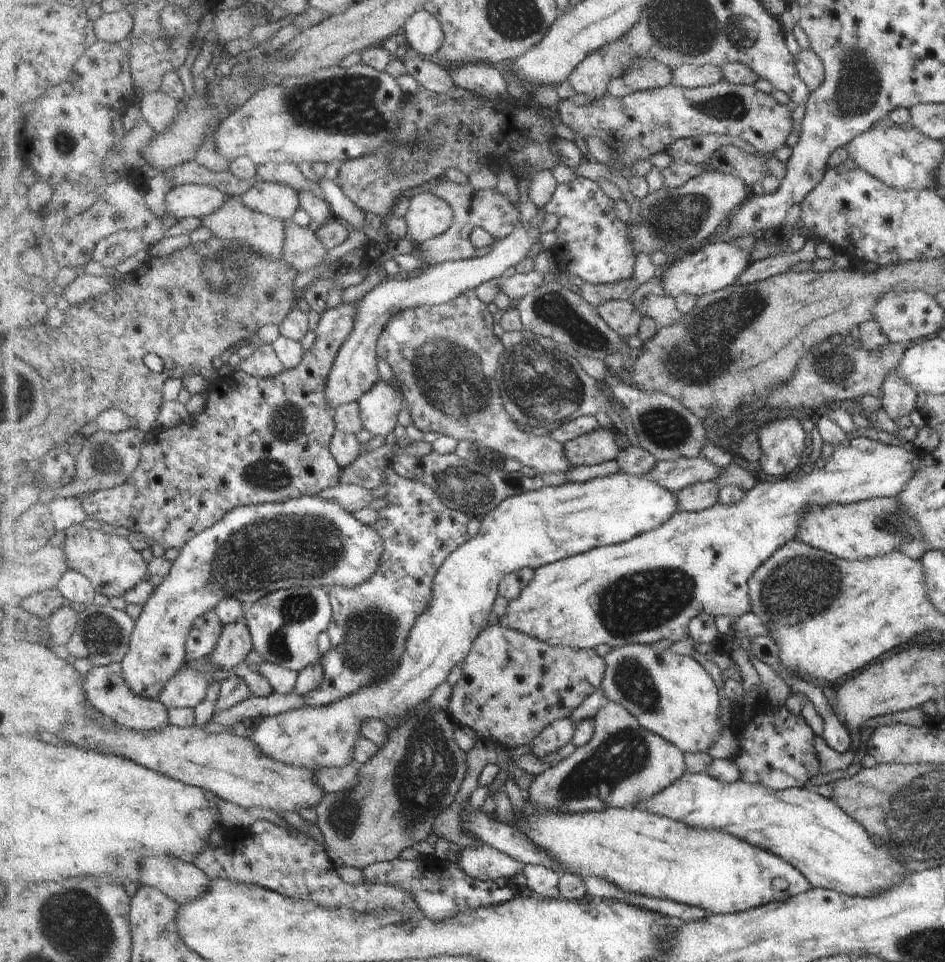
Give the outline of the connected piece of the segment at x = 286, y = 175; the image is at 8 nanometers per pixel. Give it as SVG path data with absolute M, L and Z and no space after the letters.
M267 163L257 167L260 180L272 183L283 183L301 191L311 191L317 196L323 196L323 189L319 184L305 178L295 163Z

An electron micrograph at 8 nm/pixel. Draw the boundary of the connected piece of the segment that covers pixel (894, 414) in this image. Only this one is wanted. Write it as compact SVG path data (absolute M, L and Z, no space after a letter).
M888 371L882 379L881 404L888 417L896 422L901 416L907 416L913 409L915 397L914 390L902 382L893 371Z

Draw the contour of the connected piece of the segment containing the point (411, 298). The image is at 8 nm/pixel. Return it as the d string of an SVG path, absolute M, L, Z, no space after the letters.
M538 208L528 230L524 230L522 226L518 225L511 236L493 244L494 249L491 254L465 259L464 261L426 265L417 277L410 280L398 277L385 278L383 284L379 284L379 286L369 291L360 300L355 328L344 342L344 346L341 347L329 375L325 396L330 405L337 408L339 405L358 402L365 393L368 393L379 382L379 368L377 368L378 340L385 327L388 326L389 319L396 312L413 307L440 305L466 292L475 290L477 286L481 286L491 279L503 277L506 274L505 270L509 270L511 266L517 266L521 260L527 258L529 250L535 244L535 238L540 236L536 228L543 213L547 213L545 208Z

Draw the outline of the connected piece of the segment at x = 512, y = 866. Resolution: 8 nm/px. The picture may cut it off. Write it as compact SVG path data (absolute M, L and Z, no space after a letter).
M483 843L480 847L461 849L457 864L469 876L482 881L510 881L515 874L524 871L525 864L507 853Z

